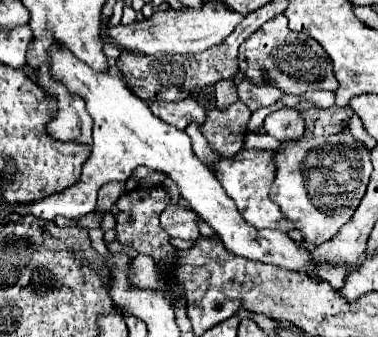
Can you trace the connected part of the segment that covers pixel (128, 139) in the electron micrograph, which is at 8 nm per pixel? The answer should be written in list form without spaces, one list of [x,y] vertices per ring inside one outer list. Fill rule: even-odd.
[[[53,43],[49,47],[47,65],[51,77],[57,83],[63,83],[69,93],[81,97],[87,103],[87,113],[93,119],[93,149],[91,157],[83,165],[79,181],[71,185],[71,189],[63,189],[63,193],[55,193],[53,197],[45,197],[43,201],[31,201],[31,205],[23,205],[27,213],[43,217],[47,221],[55,219],[57,215],[63,215],[67,219],[79,219],[95,209],[97,191],[101,185],[115,179],[127,181],[137,165],[147,165],[149,169],[163,171],[177,183],[181,197],[185,199],[183,203],[193,209],[219,235],[225,249],[233,255],[279,265],[289,271],[303,271],[315,267],[309,261],[309,251],[295,243],[287,233],[275,229],[259,231],[253,225],[247,225],[239,209],[235,209],[231,197],[227,197],[225,189],[217,181],[215,173],[207,169],[207,165],[203,165],[199,157],[195,157],[187,133],[155,117],[149,107],[139,97],[135,97],[119,77],[95,73],[87,63],[79,61],[65,45],[59,43]]]

